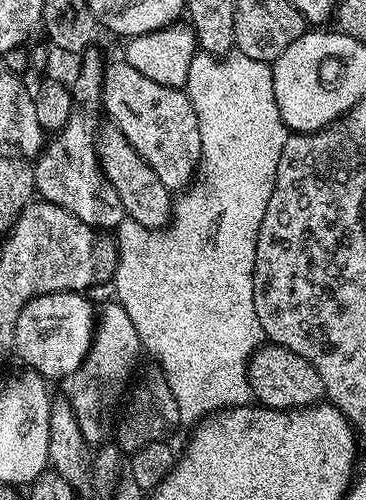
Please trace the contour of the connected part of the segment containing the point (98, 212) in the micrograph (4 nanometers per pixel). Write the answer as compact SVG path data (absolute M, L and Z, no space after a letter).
M85 48L79 57L80 77L70 84L72 104L69 121L37 155L33 168L36 171L36 191L48 203L74 214L74 218L86 222L86 226L115 230L126 217L122 198L118 198L118 190L110 186L97 158L96 135L102 122L106 67L106 59L98 48Z

